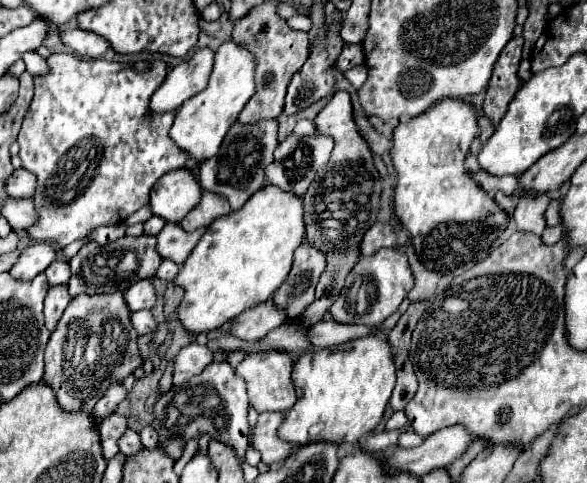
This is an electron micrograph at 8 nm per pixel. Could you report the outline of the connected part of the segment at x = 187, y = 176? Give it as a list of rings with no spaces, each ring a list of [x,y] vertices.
[[[175,169],[165,173],[151,191],[151,209],[165,221],[179,223],[201,199],[201,185],[193,171]]]

